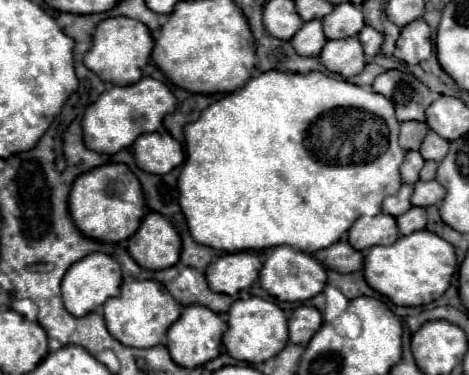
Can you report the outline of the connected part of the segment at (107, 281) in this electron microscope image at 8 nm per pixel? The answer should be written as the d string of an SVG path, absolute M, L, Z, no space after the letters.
M91 253L87 257L83 257L81 261L73 263L69 267L69 271L65 273L63 281L61 281L61 293L63 293L65 309L73 317L87 315L91 311L95 311L97 307L101 307L109 297L117 295L119 285L121 285L121 267L119 267L119 263L113 257L105 255L105 253Z

